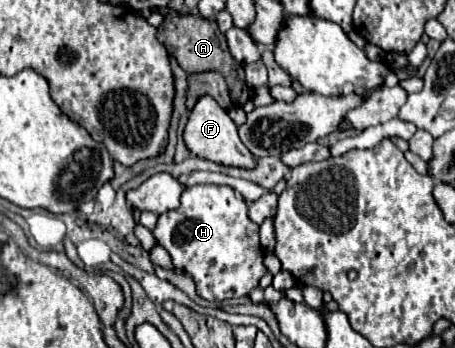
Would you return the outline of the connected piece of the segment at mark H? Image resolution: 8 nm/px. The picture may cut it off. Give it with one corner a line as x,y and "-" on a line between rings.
187,187
181,195
179,209
159,215
153,235
171,255
175,269
189,273
197,285
199,297
207,301
249,295
267,273
263,263
265,253
259,243
259,225
249,219
245,199
231,187

